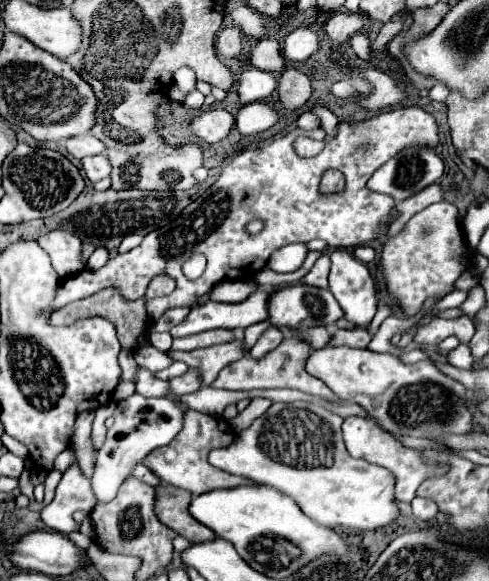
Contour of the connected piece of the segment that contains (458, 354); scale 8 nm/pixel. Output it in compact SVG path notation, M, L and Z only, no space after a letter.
M460 344L457 348L449 352L448 362L460 369L471 369L473 358L467 344Z

